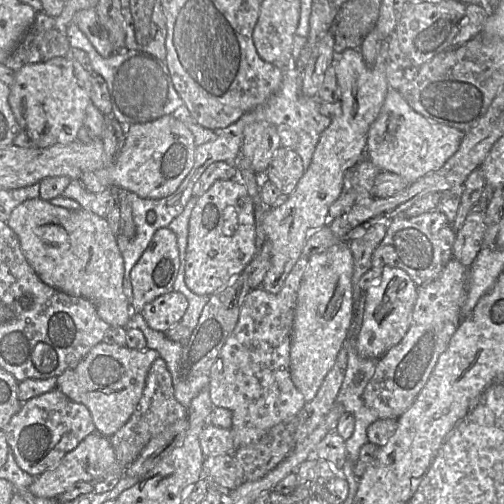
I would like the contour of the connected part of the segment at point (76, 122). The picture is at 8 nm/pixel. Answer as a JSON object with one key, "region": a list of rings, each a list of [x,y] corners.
{"region":[[[66,57],[25,65],[14,72],[8,102],[19,125],[19,132],[13,144],[22,148],[48,148],[77,141],[78,132],[84,127],[86,108],[91,102],[91,74],[80,63]]]}

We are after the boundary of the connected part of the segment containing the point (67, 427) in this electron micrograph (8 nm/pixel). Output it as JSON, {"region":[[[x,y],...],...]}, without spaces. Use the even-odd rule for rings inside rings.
{"region":[[[58,388],[22,403],[20,410],[3,429],[18,466],[37,477],[54,467],[89,434],[96,431],[88,408],[70,400]]]}

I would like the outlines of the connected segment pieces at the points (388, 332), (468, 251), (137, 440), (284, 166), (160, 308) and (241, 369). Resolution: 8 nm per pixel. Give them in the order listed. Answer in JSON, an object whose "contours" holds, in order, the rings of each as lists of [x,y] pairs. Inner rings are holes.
{"contours":[[[[384,266],[379,283],[364,291],[365,307],[362,324],[354,337],[354,346],[360,357],[379,359],[397,345],[407,333],[417,300],[417,286],[406,272]]],[[[477,205],[467,216],[462,228],[456,232],[452,256],[467,268],[471,267],[482,248],[485,214]]],[[[162,357],[157,358],[147,374],[142,397],[126,424],[109,437],[115,450],[116,460],[120,466],[128,467],[141,454],[147,444],[171,424],[188,419],[188,409],[178,402],[174,395],[171,374]]],[[[280,147],[261,177],[272,182],[285,198],[295,190],[303,174],[304,167],[299,155],[294,150]]],[[[171,291],[146,304],[142,313],[150,328],[165,333],[182,320],[187,308],[185,295]]],[[[302,256],[299,258],[278,293],[268,293],[261,287],[250,290],[240,310],[237,324],[210,370],[210,398],[214,406],[228,409],[232,413],[231,431],[235,450],[259,441],[270,428],[299,413],[306,403],[291,379],[290,346],[298,290],[308,259]]]]}

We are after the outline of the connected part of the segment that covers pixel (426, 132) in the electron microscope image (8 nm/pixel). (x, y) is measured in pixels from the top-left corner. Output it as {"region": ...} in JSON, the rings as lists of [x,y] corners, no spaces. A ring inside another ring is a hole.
{"region":[[[389,87],[380,114],[368,132],[364,158],[380,171],[400,175],[410,184],[439,170],[459,149],[464,134],[428,120],[414,111],[397,90]]]}

